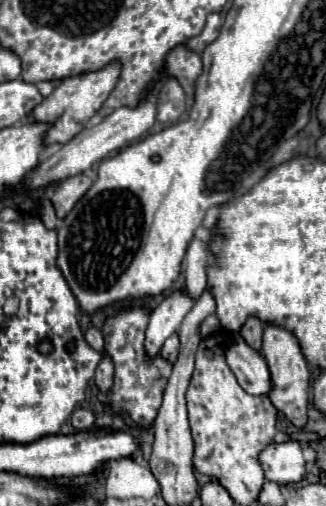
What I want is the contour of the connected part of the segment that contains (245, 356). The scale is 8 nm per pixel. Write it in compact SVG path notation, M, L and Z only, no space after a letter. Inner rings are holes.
M236 335L234 345L226 351L226 361L246 393L264 395L272 389L270 371L264 355L246 345L240 335Z

